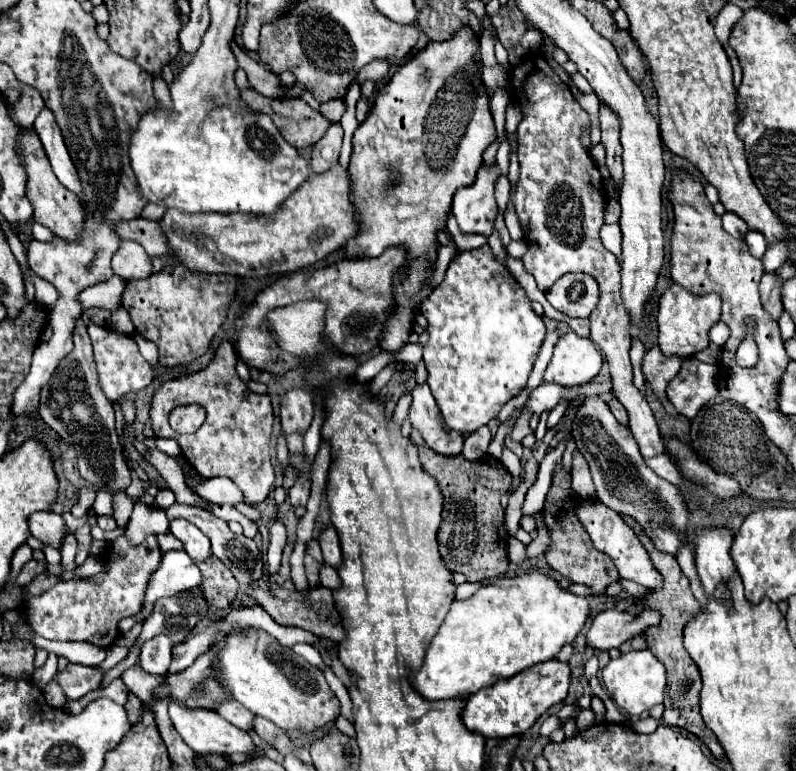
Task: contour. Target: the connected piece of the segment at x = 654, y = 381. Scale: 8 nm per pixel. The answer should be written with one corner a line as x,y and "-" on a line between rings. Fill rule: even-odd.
653,346
645,358
643,358
643,374
645,380
653,386
655,394
663,400
663,406
669,414
677,414
675,408
671,406
671,402
665,396
665,386
669,380
673,380
677,376
677,372
681,370
683,358
679,356
665,356
657,346

